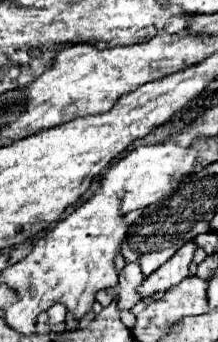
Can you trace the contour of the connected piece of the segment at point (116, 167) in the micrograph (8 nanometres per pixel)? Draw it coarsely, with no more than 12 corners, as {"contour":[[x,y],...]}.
{"contour":[[142,145],[114,163],[102,193],[124,193],[122,213],[184,183],[198,151]]}

